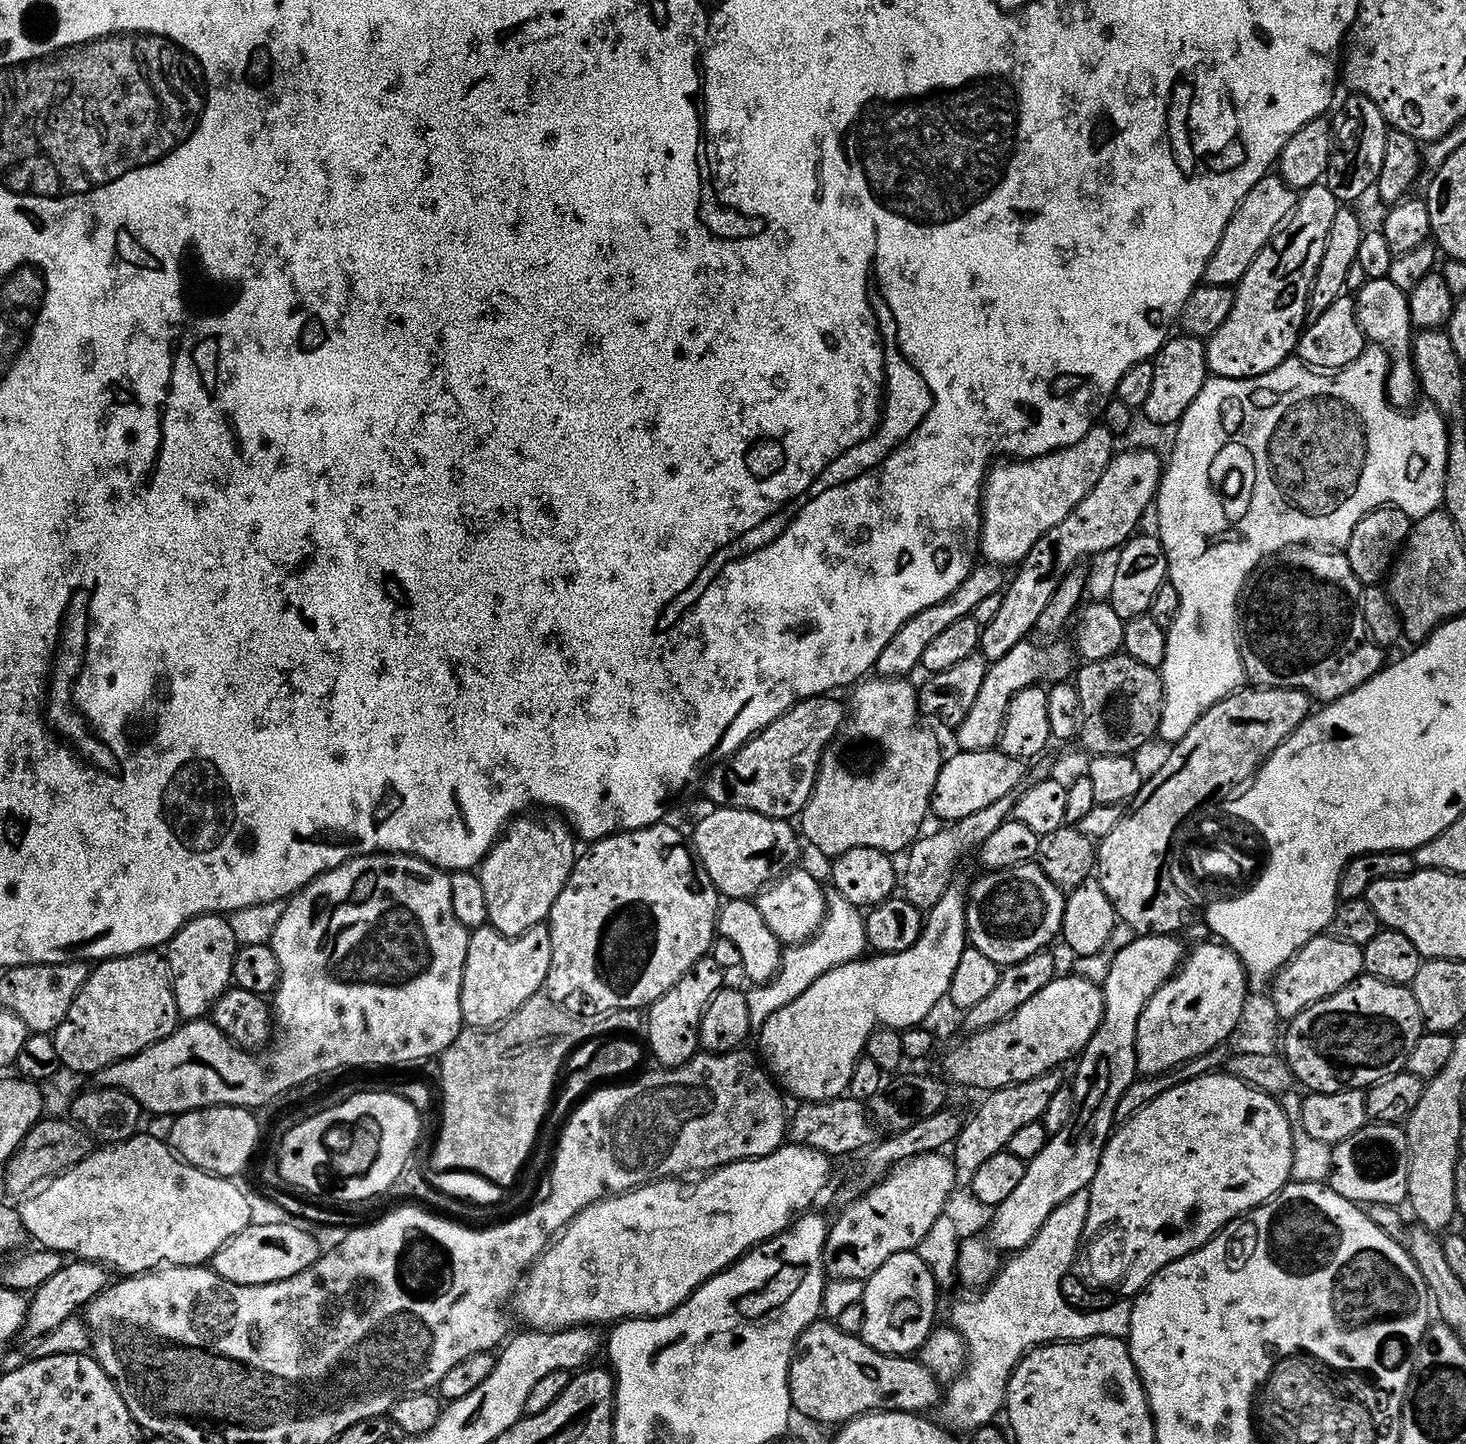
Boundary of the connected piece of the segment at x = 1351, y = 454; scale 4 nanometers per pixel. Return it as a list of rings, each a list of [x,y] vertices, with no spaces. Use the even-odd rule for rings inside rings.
[[[1370,344],[1370,354],[1366,356],[1364,364],[1358,364],[1356,368],[1348,368],[1348,370],[1340,372],[1340,392],[1344,392],[1344,396],[1348,394],[1348,398],[1350,398],[1350,400],[1344,400],[1344,396],[1342,396],[1342,402],[1346,408],[1338,408],[1340,404],[1332,404],[1332,406],[1308,404],[1307,402],[1312,402],[1312,400],[1310,400],[1310,396],[1304,396],[1304,388],[1302,388],[1304,386],[1304,359],[1291,356],[1276,370],[1250,380],[1227,380],[1224,377],[1208,378],[1204,384],[1204,389],[1194,399],[1193,404],[1185,410],[1184,417],[1180,419],[1178,427],[1175,429],[1177,431],[1176,445],[1172,448],[1172,461],[1167,461],[1166,471],[1163,473],[1154,501],[1154,511],[1160,519],[1158,537],[1160,543],[1163,544],[1166,576],[1170,584],[1176,587],[1180,604],[1178,612],[1171,618],[1170,624],[1165,627],[1165,656],[1163,664],[1158,669],[1164,700],[1158,734],[1160,738],[1169,743],[1168,745],[1175,746],[1187,741],[1189,733],[1201,722],[1202,718],[1207,719],[1211,715],[1214,706],[1235,694],[1245,685],[1246,666],[1236,638],[1236,632],[1238,636],[1240,630],[1239,602],[1246,581],[1255,579],[1262,566],[1306,566],[1308,564],[1308,546],[1347,545],[1352,532],[1356,529],[1357,522],[1378,508],[1392,505],[1405,512],[1409,518],[1416,518],[1416,515],[1423,518],[1437,511],[1444,504],[1444,484],[1447,482],[1447,465],[1449,464],[1447,419],[1436,408],[1417,411],[1410,425],[1407,424],[1407,421],[1400,420],[1403,411],[1398,416],[1392,415],[1392,408],[1386,408],[1389,399],[1387,397],[1388,375],[1384,373],[1384,360],[1388,356],[1389,354],[1383,345]],[[1279,389],[1286,392],[1302,390],[1302,394],[1298,394],[1298,396],[1284,394],[1284,398],[1272,408],[1272,390]]]

